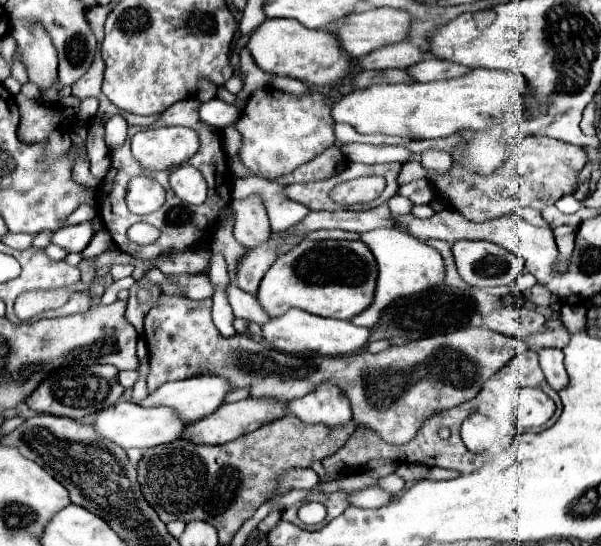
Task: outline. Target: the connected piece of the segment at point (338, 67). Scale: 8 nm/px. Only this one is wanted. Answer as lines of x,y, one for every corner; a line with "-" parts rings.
266,19
252,33
248,49
262,71
318,87
334,85
352,71
352,59
344,53
336,35
322,29
308,29
302,23
296,23
296,19

